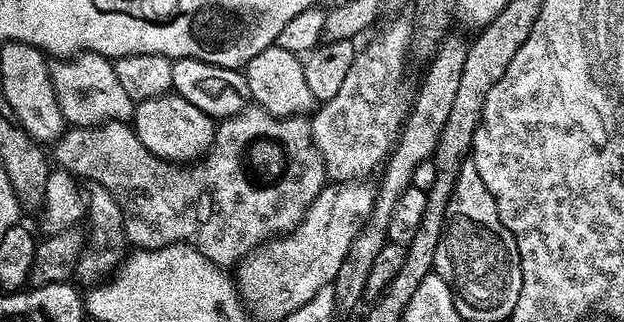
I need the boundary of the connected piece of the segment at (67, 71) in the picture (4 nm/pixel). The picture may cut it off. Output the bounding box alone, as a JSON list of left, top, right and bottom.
[50,52,136,127]

